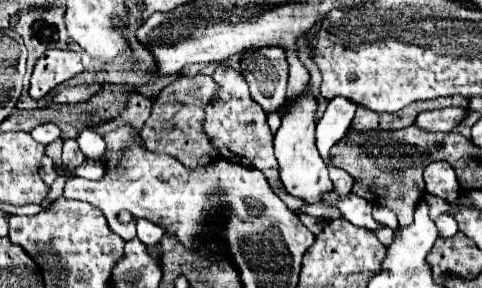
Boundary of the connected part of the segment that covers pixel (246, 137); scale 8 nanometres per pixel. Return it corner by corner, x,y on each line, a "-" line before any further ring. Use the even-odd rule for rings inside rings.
218,66
216,72
212,74
212,78
220,84
220,94
218,94
218,100
206,108
206,122
204,122
206,134
214,140
214,144
218,146
218,150
222,152
222,156
226,160
232,160
232,162
238,162
242,166
250,166
250,168
260,170
268,178
274,192
282,198
282,202
290,210
298,212
300,222
314,236
318,236
320,230
326,228
326,220
300,212
300,208
304,206
302,198
294,198
292,194
286,194
286,188
282,186
282,180
278,178
278,160
274,158
274,144
272,144
274,136
272,136
272,130
266,122
266,112
252,100
244,76
236,70
232,70
232,68
228,68
228,66

